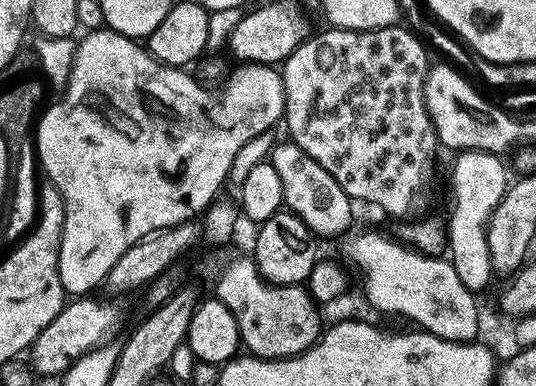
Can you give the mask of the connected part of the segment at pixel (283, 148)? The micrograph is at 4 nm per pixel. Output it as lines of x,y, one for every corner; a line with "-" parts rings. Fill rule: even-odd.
285,142
273,150
270,163
274,170
278,170
278,178
282,178
284,208
302,218
314,236
323,240
340,235
343,237
351,231
349,228
353,220
356,220
355,209
352,210
354,202
348,197
346,190
338,186
336,179
326,170
322,170
316,159
306,154
306,150
294,143

